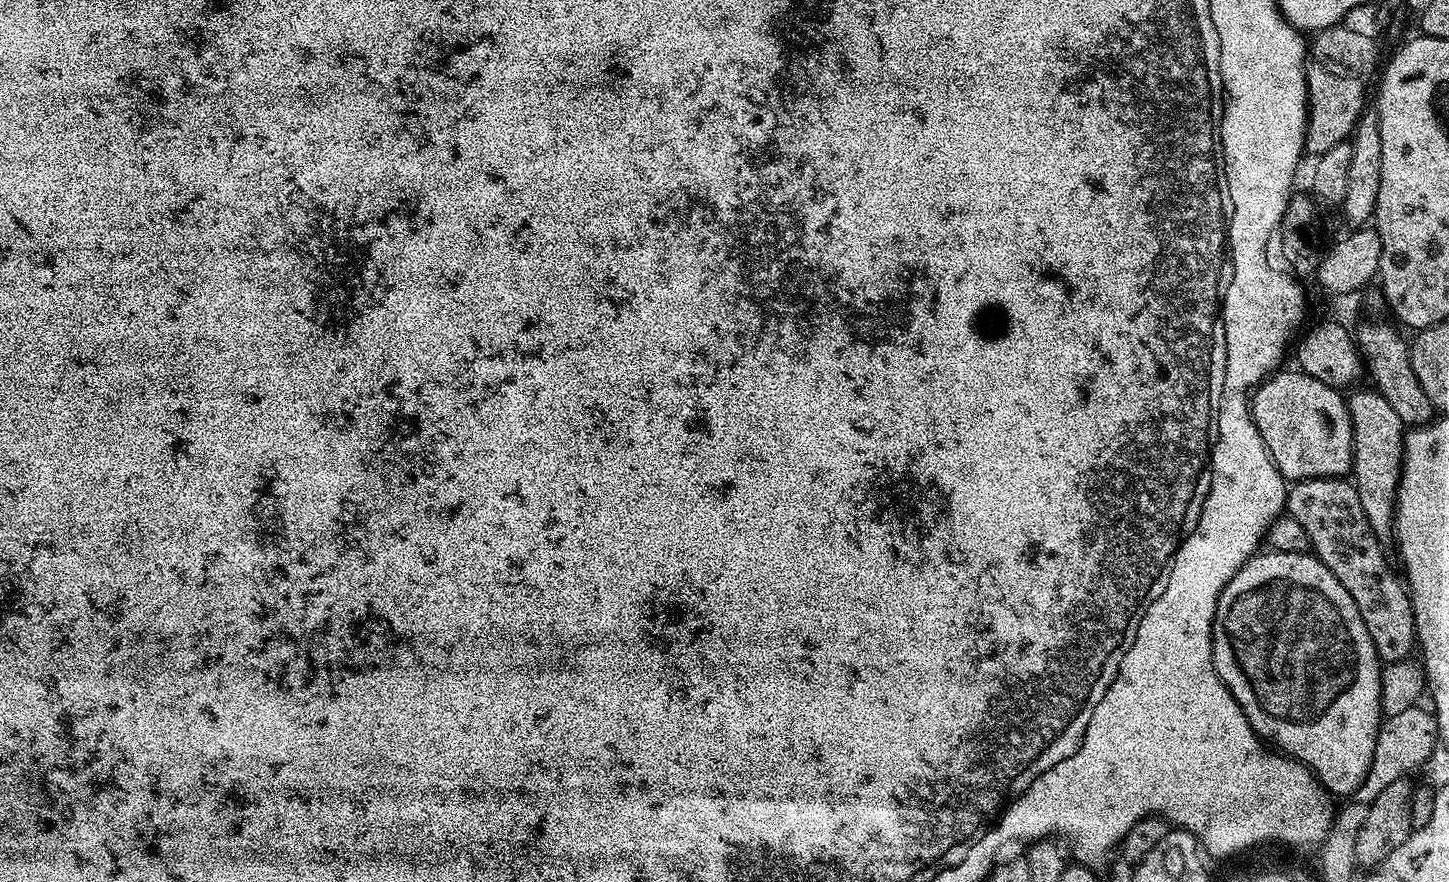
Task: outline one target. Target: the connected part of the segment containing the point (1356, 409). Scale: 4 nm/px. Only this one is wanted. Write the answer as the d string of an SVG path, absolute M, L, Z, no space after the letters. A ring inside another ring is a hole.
M1377 390L1356 392L1347 397L1348 413L1352 419L1352 471L1351 479L1362 498L1362 510L1366 510L1368 521L1376 535L1381 538L1391 537L1396 519L1396 492L1400 489L1400 471L1404 469L1404 442L1406 425L1398 418L1397 411Z

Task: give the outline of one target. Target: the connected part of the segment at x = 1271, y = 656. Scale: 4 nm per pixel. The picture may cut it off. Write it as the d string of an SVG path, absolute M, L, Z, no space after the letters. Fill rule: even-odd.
M1261 551L1240 567L1238 574L1230 578L1216 603L1216 617L1212 623L1212 661L1222 682L1228 687L1230 694L1234 694L1238 706L1246 714L1250 726L1261 741L1273 740L1277 744L1275 747L1291 759L1299 762L1304 757L1304 752L1316 752L1316 748L1320 748L1320 752L1368 752L1368 757L1373 759L1382 727L1382 661L1376 655L1374 642L1366 630L1366 622L1362 622L1362 614L1358 614L1358 606L1354 606L1354 598L1346 594L1346 586L1342 586L1342 582L1338 582L1338 578L1334 578L1331 570L1314 554L1267 551Z

